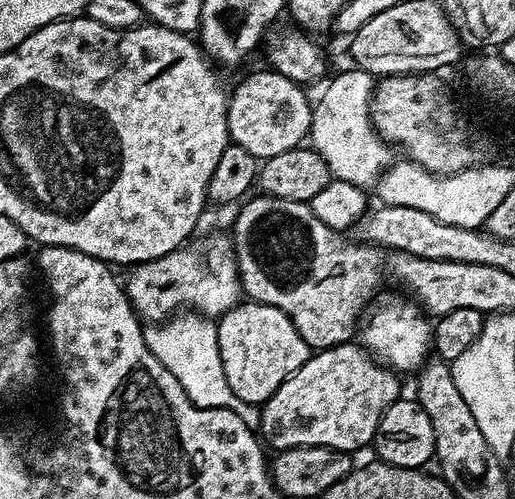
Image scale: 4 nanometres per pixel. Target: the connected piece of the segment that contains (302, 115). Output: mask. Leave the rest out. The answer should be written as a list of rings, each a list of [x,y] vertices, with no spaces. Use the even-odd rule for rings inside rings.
[[[272,70],[253,72],[246,80],[237,84],[229,96],[229,139],[243,146],[258,161],[270,160],[283,150],[298,147],[310,135],[313,107],[311,100],[305,97],[306,89],[291,78]]]

